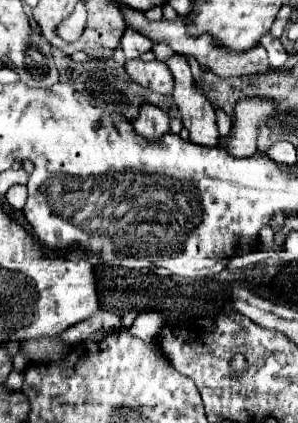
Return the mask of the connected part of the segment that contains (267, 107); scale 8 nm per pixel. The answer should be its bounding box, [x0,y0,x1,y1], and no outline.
[217,96,277,158]

